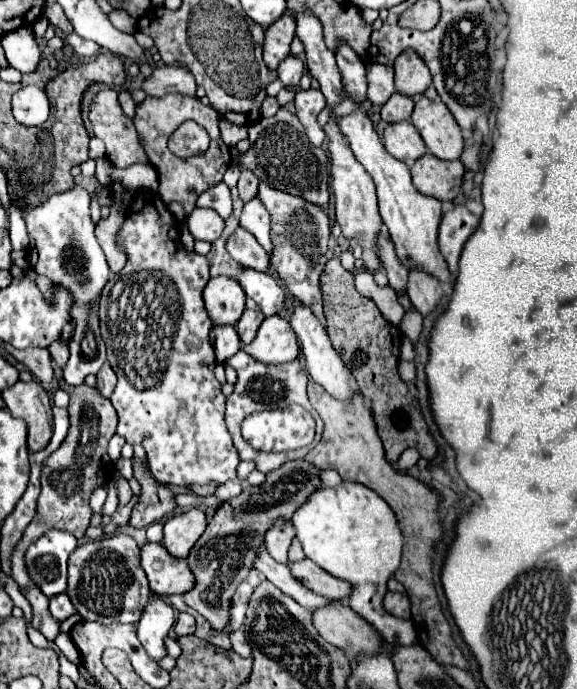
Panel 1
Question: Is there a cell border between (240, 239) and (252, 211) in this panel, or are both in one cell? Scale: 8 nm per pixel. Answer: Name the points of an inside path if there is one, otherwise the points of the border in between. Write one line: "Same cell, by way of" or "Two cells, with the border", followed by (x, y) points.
Two cells, with the border (240, 225), (251, 232), (268, 253)

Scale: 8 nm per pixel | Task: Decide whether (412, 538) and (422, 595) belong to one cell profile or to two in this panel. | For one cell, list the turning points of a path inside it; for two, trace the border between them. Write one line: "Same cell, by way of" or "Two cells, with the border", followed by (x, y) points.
Same cell, by way of (424, 582)

